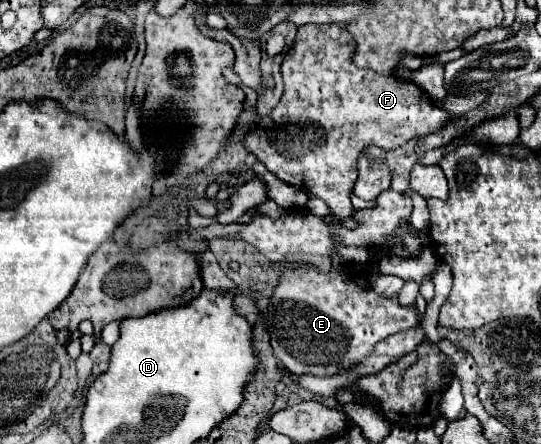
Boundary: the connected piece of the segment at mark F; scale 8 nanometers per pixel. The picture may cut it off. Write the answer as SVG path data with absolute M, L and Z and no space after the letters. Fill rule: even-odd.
M339 24L299 26L295 42L287 50L281 64L285 92L279 104L271 110L271 114L263 118L263 128L259 130L259 138L255 130L243 142L245 148L249 148L251 154L255 154L255 158L267 166L269 172L273 172L283 182L297 186L301 190L311 188L313 196L325 200L331 212L339 218L345 218L353 210L349 192L357 180L355 160L363 148L375 144L383 150L393 150L397 146L407 144L413 138L435 134L455 124L461 118L459 114L455 116L435 106L433 100L411 80L399 76L381 76L375 74L373 70L357 68L353 64L353 56L355 56L355 40Z

